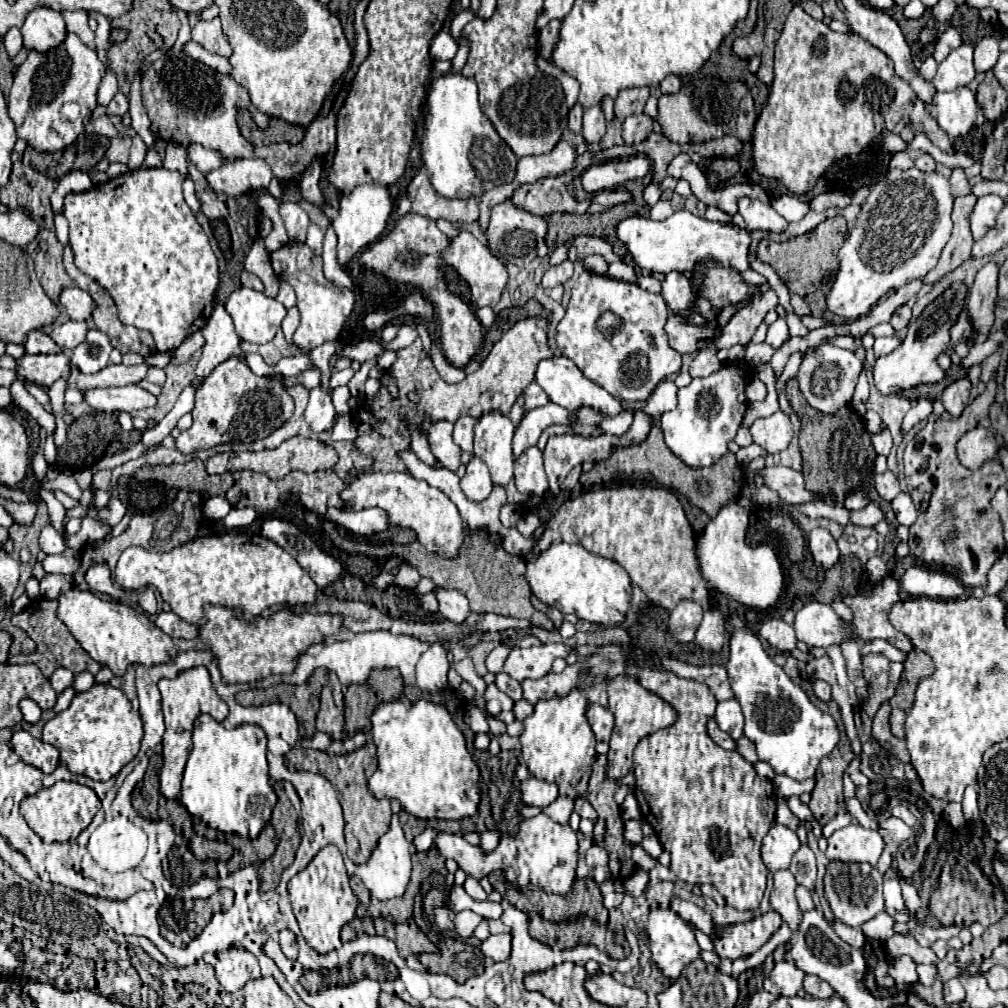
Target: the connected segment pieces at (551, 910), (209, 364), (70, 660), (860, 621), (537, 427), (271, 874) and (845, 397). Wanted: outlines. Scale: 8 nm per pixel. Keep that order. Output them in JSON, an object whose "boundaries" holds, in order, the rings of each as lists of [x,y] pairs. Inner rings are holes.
{"boundaries":[[[[576,879],[568,895],[548,895],[544,889],[528,885],[520,891],[522,897],[538,911],[544,919],[562,921],[588,915],[599,924],[608,922],[608,910],[603,905],[598,885],[592,879]],[[598,919],[598,920],[597,920]]],[[[220,303],[214,305],[214,311],[212,311],[208,323],[204,325],[202,335],[204,335],[206,343],[202,347],[204,353],[202,353],[202,357],[198,361],[198,367],[196,367],[196,377],[198,379],[206,377],[222,361],[240,353],[240,347],[238,347],[240,337],[234,331],[232,317],[228,315],[224,305],[220,305]]],[[[36,599],[36,601],[30,603],[30,607],[26,607],[22,613],[18,613],[18,615],[12,617],[12,625],[24,629],[28,633],[28,637],[34,639],[36,649],[46,649],[46,651],[54,653],[58,665],[62,665],[62,667],[70,669],[74,675],[78,675],[80,671],[84,671],[88,667],[90,655],[78,645],[78,641],[72,637],[72,633],[66,629],[66,625],[56,617],[56,607],[58,607],[58,601]]],[[[886,577],[876,589],[864,597],[862,593],[856,595],[842,595],[844,605],[852,609],[852,623],[860,641],[870,639],[884,639],[890,641],[896,649],[908,653],[912,651],[912,643],[906,635],[896,631],[888,621],[888,609],[898,601],[898,581]]],[[[548,403],[544,407],[528,411],[528,415],[520,421],[514,435],[514,457],[520,457],[522,451],[536,445],[540,433],[554,423],[570,423],[570,413],[556,403]]],[[[276,781],[274,791],[278,798],[271,825],[278,835],[278,847],[274,855],[259,867],[260,889],[270,891],[278,885],[282,871],[294,861],[294,853],[301,842],[300,798],[293,785],[287,781]]],[[[822,343],[814,349],[814,353],[806,355],[800,365],[798,371],[800,391],[814,409],[822,413],[836,413],[840,407],[850,403],[860,371],[862,371],[862,363],[852,351],[840,349],[834,343]]]]}

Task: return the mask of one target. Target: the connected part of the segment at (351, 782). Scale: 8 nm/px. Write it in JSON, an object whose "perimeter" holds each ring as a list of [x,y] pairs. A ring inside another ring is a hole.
{"perimeter":[[[368,737],[364,747],[346,755],[330,755],[323,751],[294,747],[286,755],[286,765],[290,770],[310,771],[324,775],[332,783],[338,791],[338,799],[344,809],[344,821],[346,821],[344,835],[348,845],[348,857],[356,865],[366,863],[378,839],[388,831],[390,817],[392,817],[390,799],[376,799],[366,785],[368,775],[376,771],[376,747],[372,737]]]}

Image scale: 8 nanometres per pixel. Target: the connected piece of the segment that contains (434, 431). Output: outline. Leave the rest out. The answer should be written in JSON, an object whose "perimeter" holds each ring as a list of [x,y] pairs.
{"perimeter":[[[424,417],[422,431],[430,443],[434,457],[446,465],[446,469],[456,471],[460,467],[460,447],[452,441],[452,423],[450,421],[432,421]]]}

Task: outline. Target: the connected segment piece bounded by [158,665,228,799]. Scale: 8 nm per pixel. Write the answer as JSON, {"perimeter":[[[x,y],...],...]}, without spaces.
{"perimeter":[[[204,665],[192,667],[188,671],[180,671],[176,679],[162,679],[158,683],[158,689],[162,693],[162,711],[166,721],[166,733],[164,733],[164,767],[160,771],[160,791],[166,799],[178,799],[180,795],[180,781],[182,771],[188,759],[188,753],[192,749],[192,723],[200,713],[210,713],[216,721],[222,721],[228,715],[228,705],[216,695],[216,689],[212,687],[208,669]]]}

